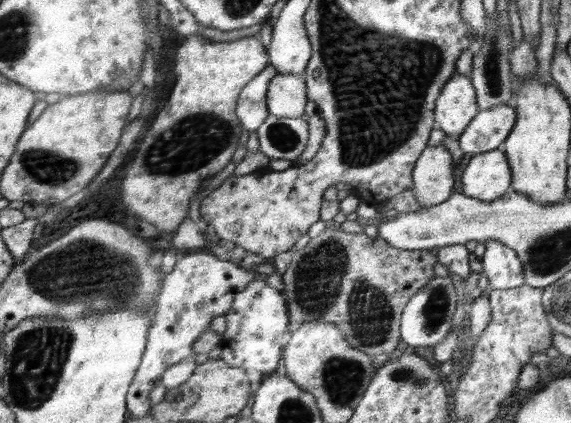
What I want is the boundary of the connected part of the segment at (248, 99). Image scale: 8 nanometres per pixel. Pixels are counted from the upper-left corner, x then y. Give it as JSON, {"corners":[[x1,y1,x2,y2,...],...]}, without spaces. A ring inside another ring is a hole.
{"corners":[[268,61,266,68,242,90,238,98,238,117,245,130,255,132,270,114,266,105,266,92,269,81,277,73,278,70]]}

